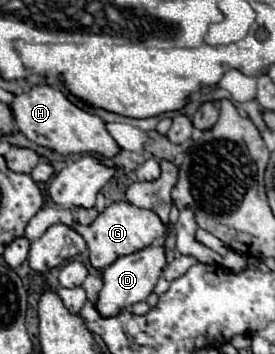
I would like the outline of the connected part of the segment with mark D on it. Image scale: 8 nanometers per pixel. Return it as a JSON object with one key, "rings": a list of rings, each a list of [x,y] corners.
{"rings":[[[148,246],[140,252],[134,252],[134,254],[128,254],[128,256],[120,256],[120,260],[116,260],[114,264],[110,264],[104,272],[102,272],[102,288],[98,292],[98,298],[94,302],[96,310],[100,312],[100,316],[104,318],[110,318],[110,316],[116,316],[118,312],[122,312],[122,308],[130,308],[134,306],[136,302],[142,302],[148,298],[148,294],[154,290],[160,274],[162,274],[162,268],[166,264],[166,254],[164,254],[164,248],[162,246]]]}

